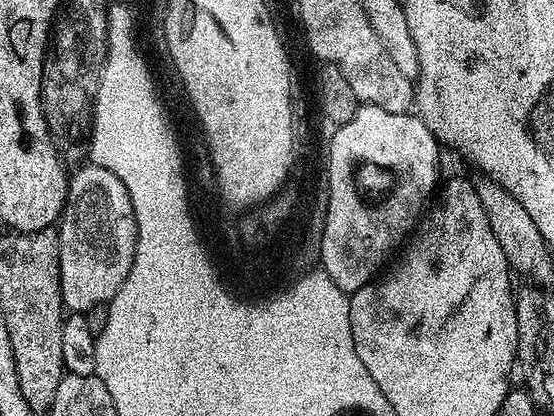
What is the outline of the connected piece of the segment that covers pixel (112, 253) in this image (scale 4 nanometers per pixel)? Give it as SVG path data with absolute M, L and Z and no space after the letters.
M86 163L83 169L78 169L75 173L73 170L66 187L66 206L62 209L56 228L60 243L60 291L63 306L70 313L87 313L92 307L109 303L124 283L136 251L138 228L128 187L124 187L124 183L116 179L111 169L93 163Z

